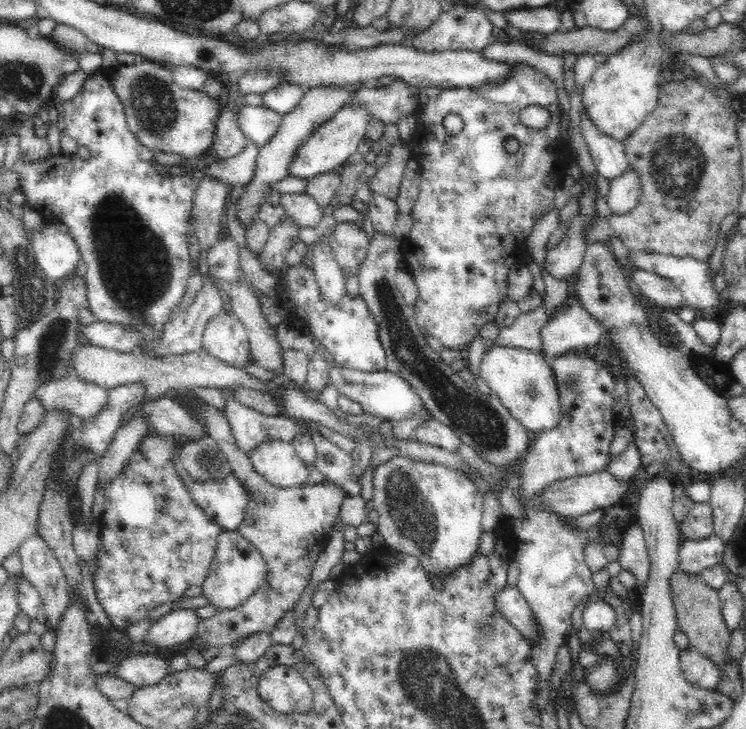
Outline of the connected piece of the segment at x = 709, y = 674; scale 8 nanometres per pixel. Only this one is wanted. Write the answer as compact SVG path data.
M692 648L681 650L679 656L680 668L688 683L700 688L716 691L720 681L719 665Z

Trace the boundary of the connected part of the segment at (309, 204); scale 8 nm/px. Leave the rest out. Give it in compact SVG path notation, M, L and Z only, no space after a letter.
M306 193L282 195L280 206L285 208L298 227L314 229L323 217L323 208Z

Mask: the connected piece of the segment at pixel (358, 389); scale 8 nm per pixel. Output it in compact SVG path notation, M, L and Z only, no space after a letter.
M331 363L328 368L328 378L329 382L337 388L338 394L354 399L362 405L364 413L377 416L382 421L404 421L415 414L420 414L425 406L420 395L414 391L409 382L390 370L364 372Z

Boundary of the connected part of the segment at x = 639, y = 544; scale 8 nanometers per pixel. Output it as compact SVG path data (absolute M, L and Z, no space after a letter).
M636 516L622 536L617 560L620 562L621 570L631 572L638 579L638 584L645 584L649 575L650 559L644 531Z

